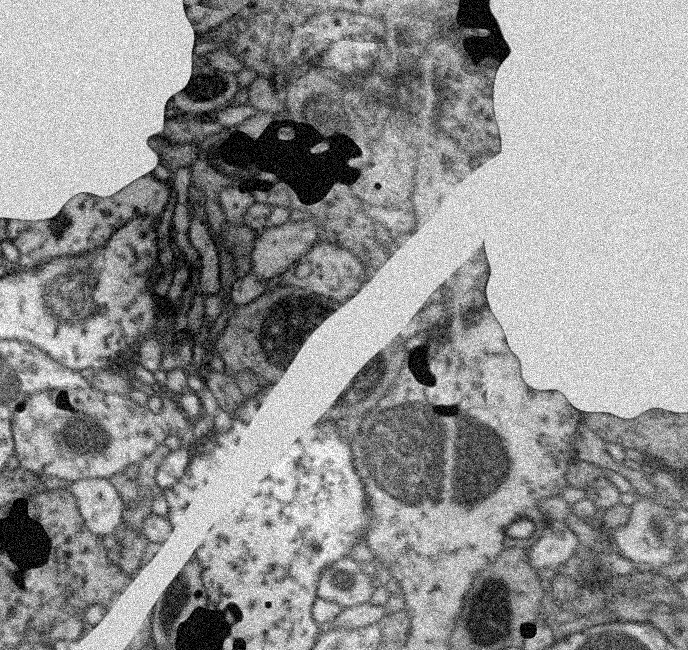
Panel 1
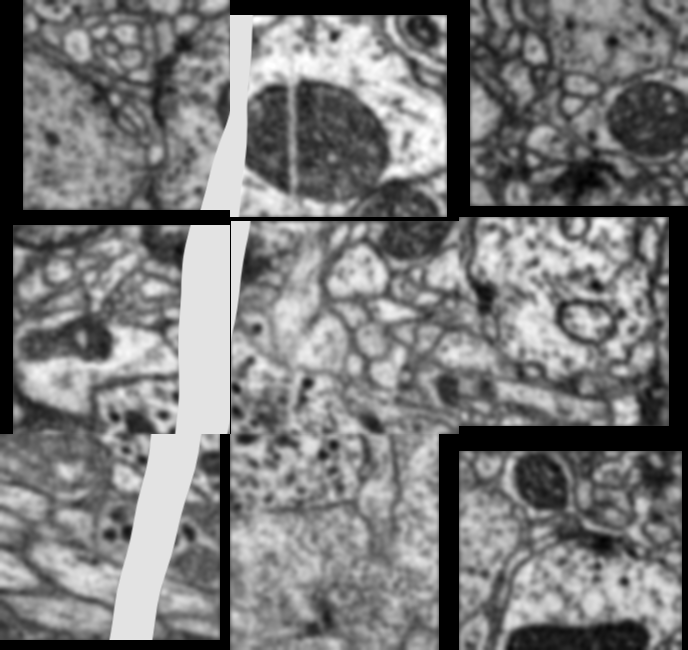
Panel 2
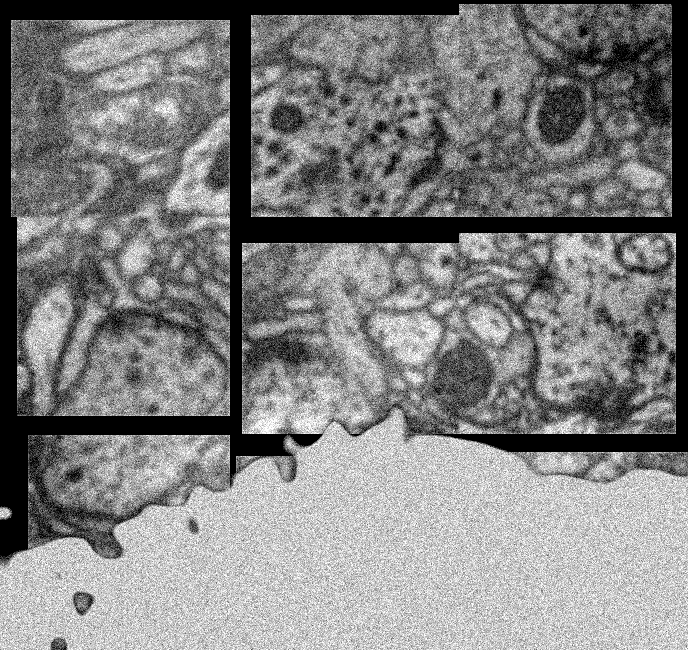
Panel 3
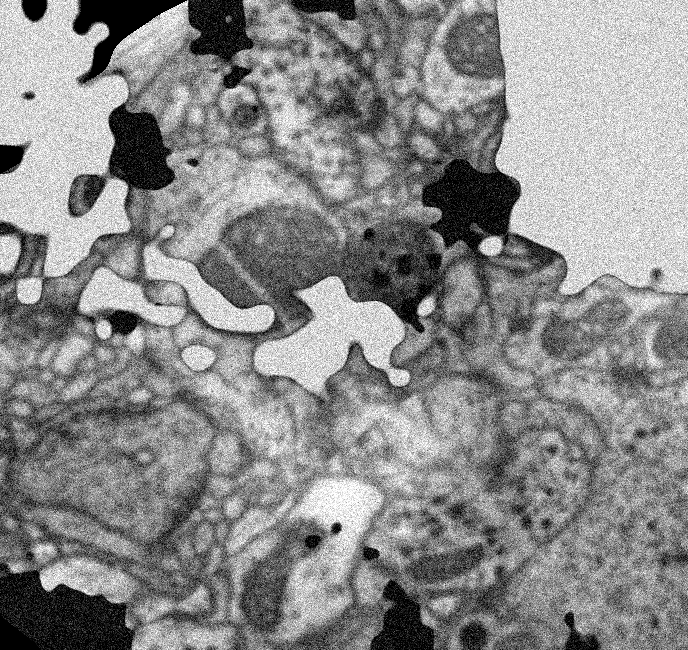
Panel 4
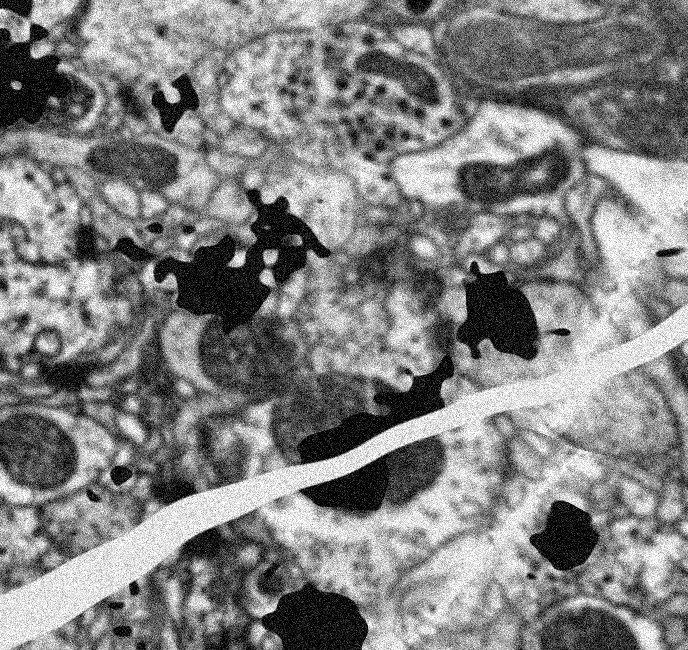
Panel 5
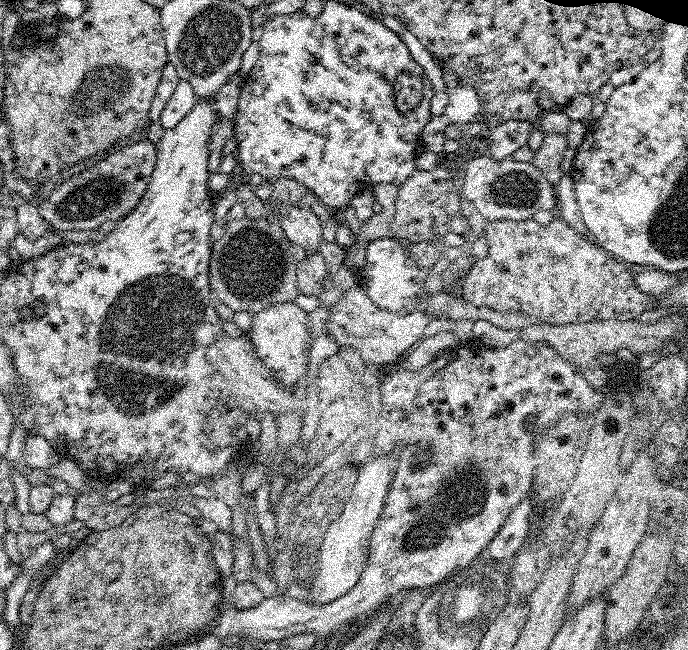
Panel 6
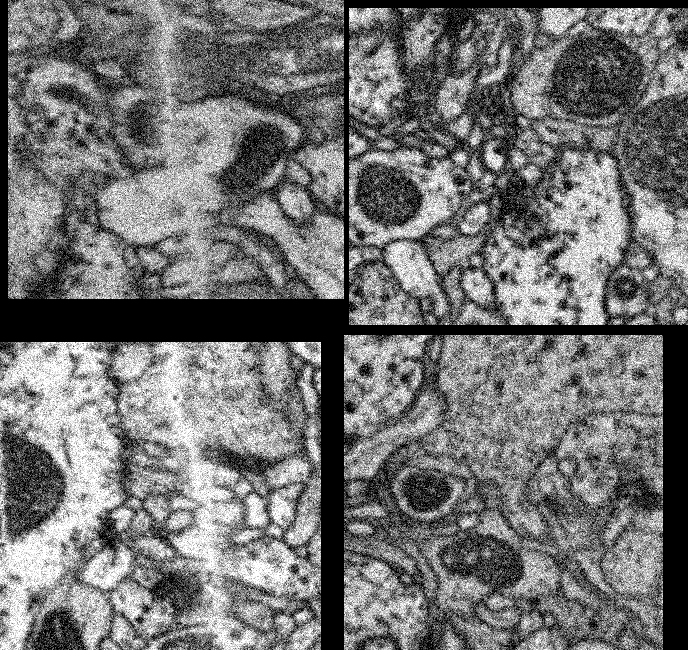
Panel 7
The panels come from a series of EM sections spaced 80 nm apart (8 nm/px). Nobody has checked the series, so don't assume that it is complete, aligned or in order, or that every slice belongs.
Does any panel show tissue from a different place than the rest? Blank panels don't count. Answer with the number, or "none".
none

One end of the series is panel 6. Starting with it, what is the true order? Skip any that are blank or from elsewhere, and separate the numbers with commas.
6, 3, 2, 5, 4, 7, 1

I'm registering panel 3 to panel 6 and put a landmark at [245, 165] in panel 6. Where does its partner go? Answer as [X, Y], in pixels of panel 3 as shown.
[546, 398]

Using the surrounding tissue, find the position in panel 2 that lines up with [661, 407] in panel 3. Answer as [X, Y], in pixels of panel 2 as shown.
[636, 165]

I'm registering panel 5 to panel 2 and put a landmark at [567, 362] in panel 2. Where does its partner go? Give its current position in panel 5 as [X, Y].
[20, 193]

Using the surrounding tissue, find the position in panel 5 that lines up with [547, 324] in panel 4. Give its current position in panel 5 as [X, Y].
[159, 187]

